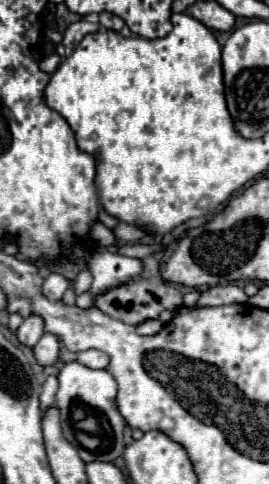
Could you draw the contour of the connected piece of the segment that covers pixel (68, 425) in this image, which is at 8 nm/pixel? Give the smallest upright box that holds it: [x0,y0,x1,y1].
[57,361,125,463]

